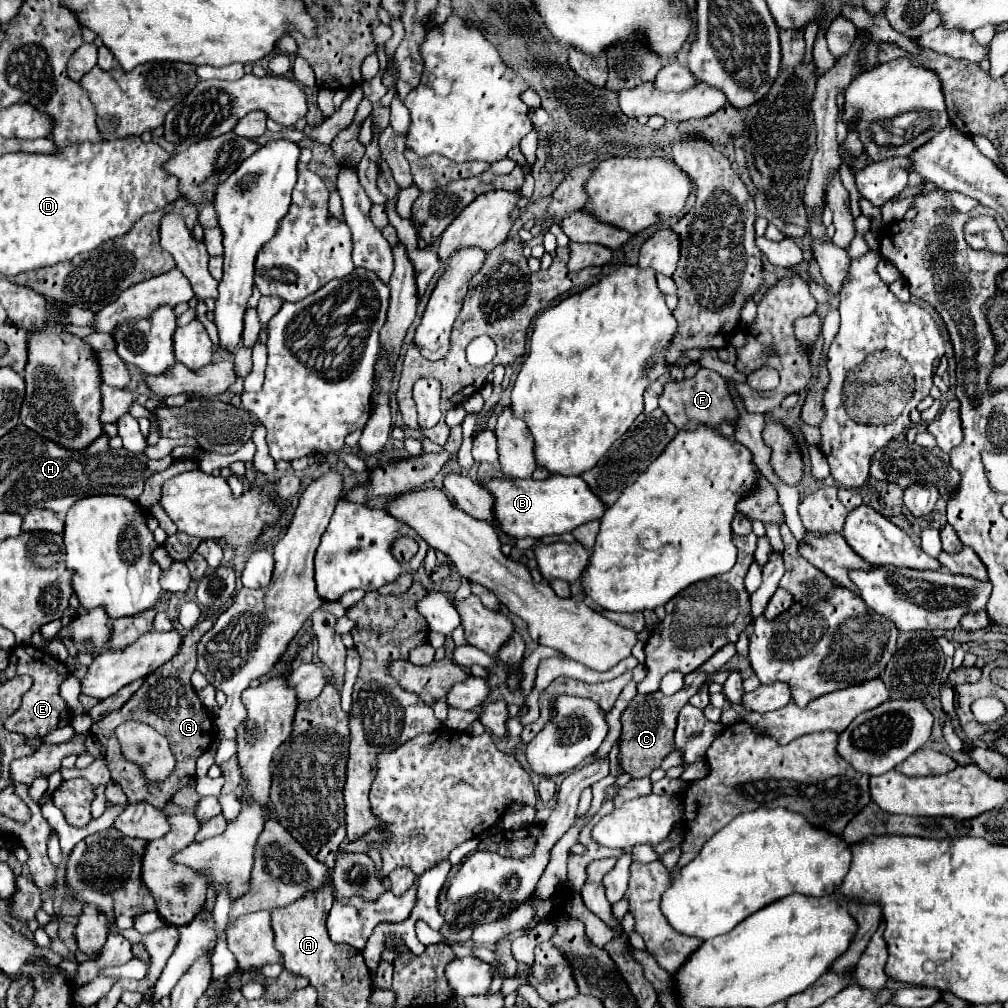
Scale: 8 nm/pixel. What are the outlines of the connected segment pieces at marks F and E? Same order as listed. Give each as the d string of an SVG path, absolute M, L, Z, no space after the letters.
M700 368L694 378L684 378L680 382L676 382L676 380L666 382L664 390L660 394L660 408L672 420L672 424L676 428L688 428L688 430L694 430L700 422L718 426L722 420L736 422L736 418L738 418L736 408L728 396L724 378L718 372L712 372L706 368Z
M16 646L10 652L10 666L2 672L4 680L16 676L16 674L28 674L34 678L32 688L24 694L22 704L18 708L18 712L14 712L8 720L6 720L6 728L12 732L20 732L26 738L34 738L34 736L44 736L50 730L70 724L70 712L68 706L64 702L64 698L60 696L60 684L68 678L68 666L58 662L56 658L52 658L48 652L38 650L34 646Z

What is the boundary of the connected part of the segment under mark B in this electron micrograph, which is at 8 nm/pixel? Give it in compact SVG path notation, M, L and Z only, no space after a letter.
M550 476L546 480L488 480L486 490L490 490L496 498L496 520L502 530L512 538L544 538L554 534L572 532L580 524L588 524L592 520L600 520L604 514L604 506L580 476Z

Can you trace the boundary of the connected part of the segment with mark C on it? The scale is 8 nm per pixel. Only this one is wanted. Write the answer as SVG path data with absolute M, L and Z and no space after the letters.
M726 644L712 656L712 660L706 660L696 672L690 672L684 678L684 686L674 696L664 696L660 690L652 694L636 694L634 700L628 704L628 708L622 712L622 734L620 734L620 750L618 758L622 762L622 770L630 774L632 778L646 778L652 770L660 768L660 762L672 752L674 748L674 730L676 730L676 718L682 710L682 706L688 704L688 700L700 690L700 686L712 676L718 668L722 668L732 656L736 654L736 644Z

